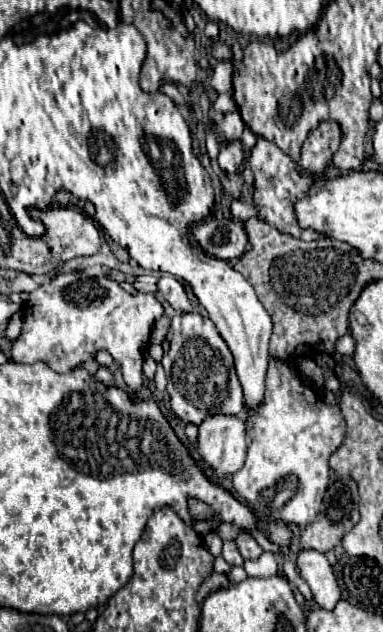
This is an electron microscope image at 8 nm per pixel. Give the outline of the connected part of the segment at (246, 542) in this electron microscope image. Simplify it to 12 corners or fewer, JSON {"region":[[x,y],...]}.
{"region":[[248,532],[236,538],[244,560],[256,560],[264,552]]}

